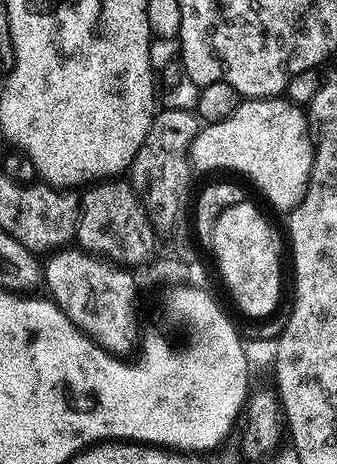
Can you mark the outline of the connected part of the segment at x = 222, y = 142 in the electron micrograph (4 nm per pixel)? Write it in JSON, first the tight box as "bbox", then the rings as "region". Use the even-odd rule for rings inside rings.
{"bbox":[189,96,313,212],"region":[[[278,96],[275,98],[250,98],[248,100],[242,101],[235,108],[235,112],[231,112],[231,116],[227,116],[227,120],[219,120],[218,122],[211,122],[202,125],[198,129],[195,140],[191,144],[189,149],[189,161],[191,163],[192,169],[197,170],[234,170],[237,174],[246,174],[251,181],[257,185],[257,190],[274,206],[277,210],[282,210],[282,212],[288,212],[297,207],[299,203],[303,200],[303,196],[307,192],[309,187],[309,177],[311,176],[311,168],[313,167],[313,135],[309,128],[309,119],[307,117],[306,111],[301,110],[293,102],[288,102],[288,97]]]}

